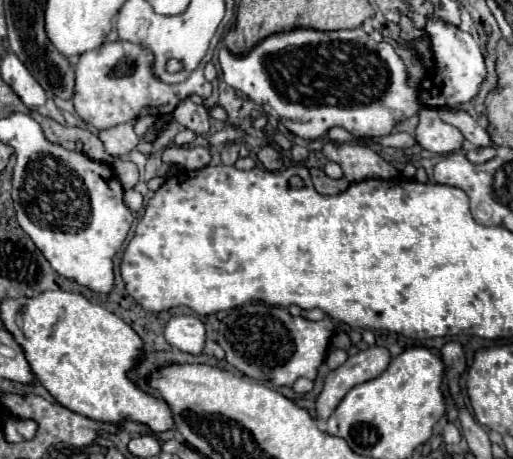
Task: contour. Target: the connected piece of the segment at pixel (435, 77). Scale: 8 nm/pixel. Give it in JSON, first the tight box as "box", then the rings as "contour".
{"box":[420,18,486,108],"contour":[[[428,18],[426,32],[432,42],[436,68],[432,72],[428,72],[428,76],[420,84],[420,102],[426,106],[432,106],[432,108],[442,108],[442,106],[456,108],[456,106],[472,100],[478,94],[478,88],[486,76],[484,56],[482,56],[478,42],[468,32],[462,32],[456,26],[444,24],[434,18]]]}

